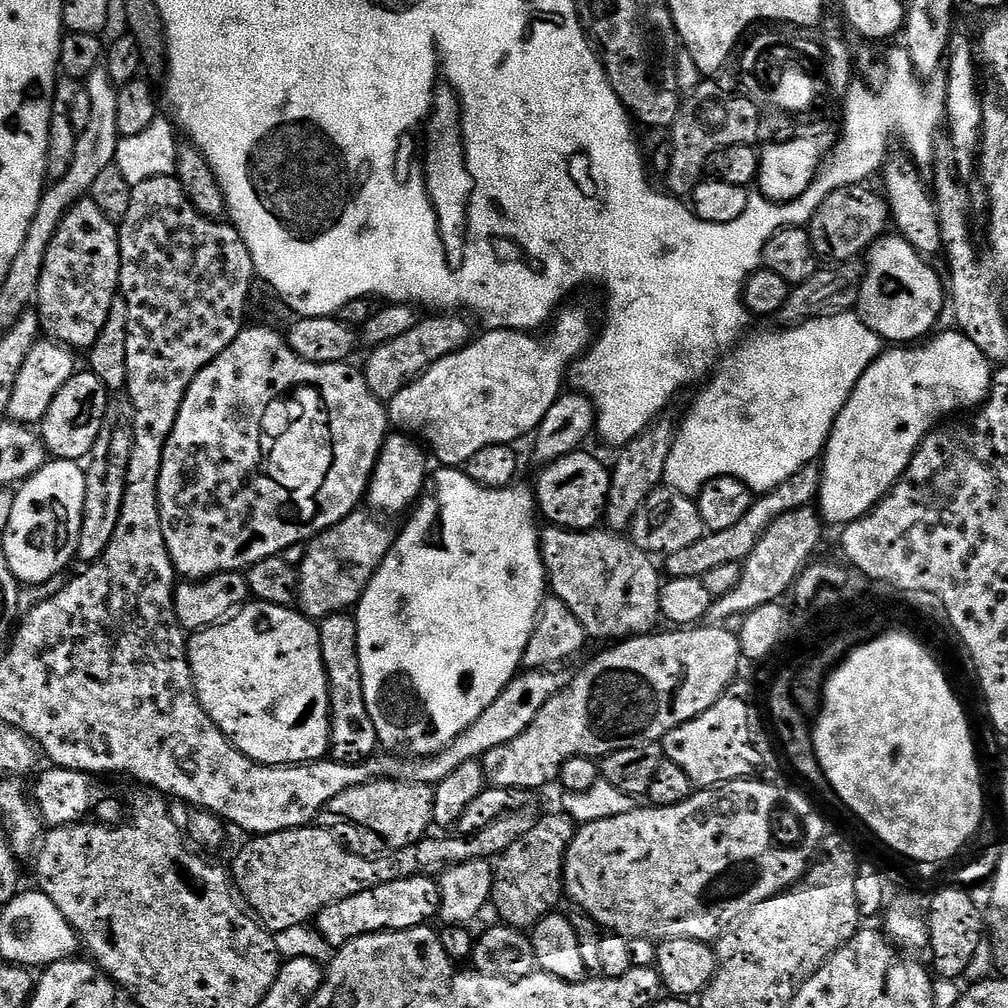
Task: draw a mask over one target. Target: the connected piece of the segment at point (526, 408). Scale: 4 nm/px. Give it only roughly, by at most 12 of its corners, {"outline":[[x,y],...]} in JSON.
{"outline":[[586,309],[497,328],[386,404],[444,466],[535,433],[594,339]]}

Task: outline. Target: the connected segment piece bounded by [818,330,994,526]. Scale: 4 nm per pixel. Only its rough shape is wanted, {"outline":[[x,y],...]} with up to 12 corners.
{"outline":[[963,332],[892,346],[822,453],[818,511],[868,515],[993,365]]}

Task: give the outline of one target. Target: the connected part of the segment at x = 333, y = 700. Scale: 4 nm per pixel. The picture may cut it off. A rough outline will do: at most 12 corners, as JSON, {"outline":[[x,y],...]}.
{"outline":[[319,621],[339,764],[378,752],[366,710],[356,621]]}

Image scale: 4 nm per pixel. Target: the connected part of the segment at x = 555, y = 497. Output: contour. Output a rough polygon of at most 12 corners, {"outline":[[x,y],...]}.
{"outline":[[585,450],[545,463],[541,517],[574,532],[603,521],[609,465]]}

